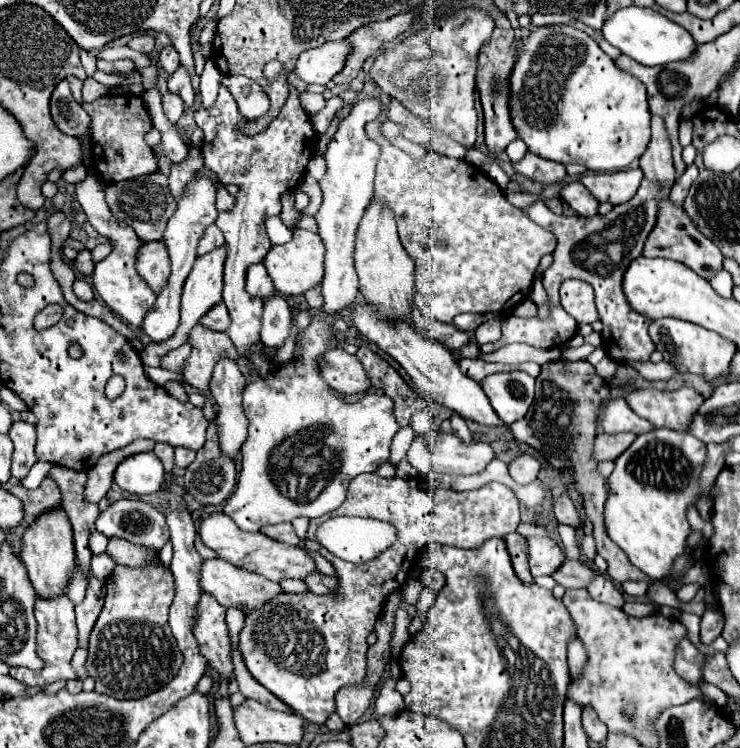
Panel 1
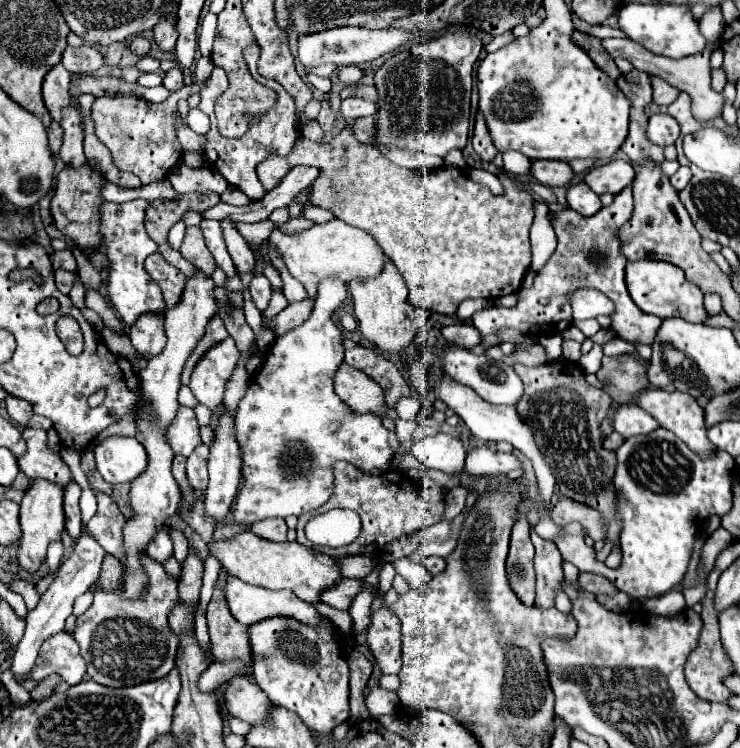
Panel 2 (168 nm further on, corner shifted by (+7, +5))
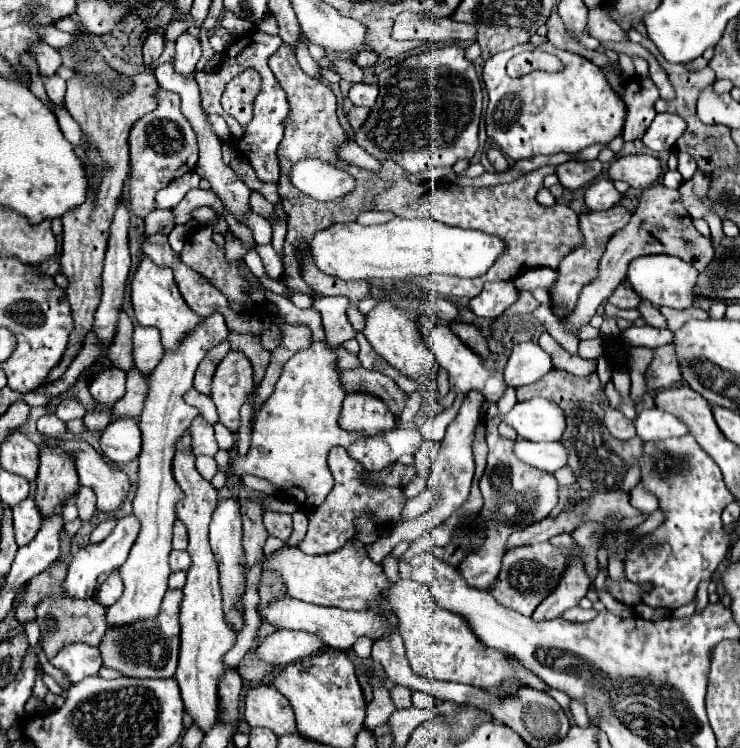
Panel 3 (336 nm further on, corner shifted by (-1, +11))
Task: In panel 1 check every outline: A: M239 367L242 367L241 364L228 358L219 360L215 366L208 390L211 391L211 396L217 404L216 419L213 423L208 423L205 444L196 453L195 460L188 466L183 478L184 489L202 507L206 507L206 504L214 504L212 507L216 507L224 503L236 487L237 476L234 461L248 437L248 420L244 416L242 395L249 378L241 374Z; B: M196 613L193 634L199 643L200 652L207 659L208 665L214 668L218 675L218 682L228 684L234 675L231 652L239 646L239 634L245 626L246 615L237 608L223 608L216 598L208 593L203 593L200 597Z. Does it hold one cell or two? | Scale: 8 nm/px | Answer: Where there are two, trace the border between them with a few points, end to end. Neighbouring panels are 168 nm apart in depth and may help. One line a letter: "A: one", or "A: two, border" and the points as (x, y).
A: two, border (214, 420), (218, 446), (226, 456), (234, 460)
B: two, border (226, 609), (224, 621), (227, 626), (226, 629), (232, 650)

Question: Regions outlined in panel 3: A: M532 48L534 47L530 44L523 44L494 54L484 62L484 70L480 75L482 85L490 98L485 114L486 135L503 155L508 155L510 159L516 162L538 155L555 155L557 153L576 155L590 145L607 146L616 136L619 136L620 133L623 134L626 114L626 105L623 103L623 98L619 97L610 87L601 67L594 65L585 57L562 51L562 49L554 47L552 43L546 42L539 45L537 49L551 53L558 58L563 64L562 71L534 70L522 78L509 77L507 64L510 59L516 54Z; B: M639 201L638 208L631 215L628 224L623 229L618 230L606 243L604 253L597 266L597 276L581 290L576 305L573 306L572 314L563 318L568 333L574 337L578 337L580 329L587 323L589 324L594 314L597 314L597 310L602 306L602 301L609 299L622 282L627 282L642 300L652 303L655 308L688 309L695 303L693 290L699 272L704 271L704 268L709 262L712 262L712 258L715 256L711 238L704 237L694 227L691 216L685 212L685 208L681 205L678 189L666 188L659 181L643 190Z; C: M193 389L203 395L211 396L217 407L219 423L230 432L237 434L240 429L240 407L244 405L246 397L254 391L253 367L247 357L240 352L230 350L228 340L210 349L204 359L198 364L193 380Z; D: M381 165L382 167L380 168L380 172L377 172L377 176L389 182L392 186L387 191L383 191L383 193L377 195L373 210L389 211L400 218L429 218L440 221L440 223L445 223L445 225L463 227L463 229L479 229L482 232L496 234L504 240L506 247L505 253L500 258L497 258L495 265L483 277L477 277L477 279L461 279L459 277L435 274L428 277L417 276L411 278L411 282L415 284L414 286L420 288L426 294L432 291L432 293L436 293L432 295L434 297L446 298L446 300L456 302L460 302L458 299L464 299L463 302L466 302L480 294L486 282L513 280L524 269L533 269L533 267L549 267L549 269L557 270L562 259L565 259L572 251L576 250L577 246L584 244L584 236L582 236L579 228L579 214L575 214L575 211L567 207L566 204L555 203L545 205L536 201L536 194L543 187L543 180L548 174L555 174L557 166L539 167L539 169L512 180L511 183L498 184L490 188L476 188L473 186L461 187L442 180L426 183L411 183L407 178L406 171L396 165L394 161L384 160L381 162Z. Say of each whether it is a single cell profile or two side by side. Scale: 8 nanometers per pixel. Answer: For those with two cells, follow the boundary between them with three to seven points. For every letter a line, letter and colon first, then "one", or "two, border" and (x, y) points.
A: one
B: two, border (699, 271), (679, 256), (664, 253), (644, 254), (637, 256), (627, 266), (625, 281)
C: two, border (230, 350), (215, 368), (211, 381), (211, 395)
D: one

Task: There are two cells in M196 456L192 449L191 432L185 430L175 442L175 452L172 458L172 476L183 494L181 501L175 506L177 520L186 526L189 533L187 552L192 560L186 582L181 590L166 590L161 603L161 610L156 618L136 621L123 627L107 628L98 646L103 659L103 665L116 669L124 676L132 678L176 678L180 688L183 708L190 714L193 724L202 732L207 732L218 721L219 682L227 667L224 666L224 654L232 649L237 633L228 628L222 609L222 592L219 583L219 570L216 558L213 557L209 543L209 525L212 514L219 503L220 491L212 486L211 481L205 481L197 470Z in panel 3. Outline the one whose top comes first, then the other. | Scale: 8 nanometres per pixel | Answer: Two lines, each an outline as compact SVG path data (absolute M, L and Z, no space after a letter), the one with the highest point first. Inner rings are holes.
M185 430L175 442L172 458L172 476L183 494L175 506L177 520L186 526L189 533L187 552L192 560L183 591L180 612L180 650L176 669L177 684L180 688L183 708L190 714L193 724L202 732L207 732L218 721L219 682L227 667L224 666L224 654L232 649L237 633L228 628L222 609L222 592L219 583L219 570L209 543L209 525L212 514L219 503L220 491L205 481L197 470L196 456L192 449L191 432Z
M166 590L160 613L156 618L136 621L123 627L107 628L98 646L103 665L132 678L174 678L181 642L179 618L182 599L183 591Z

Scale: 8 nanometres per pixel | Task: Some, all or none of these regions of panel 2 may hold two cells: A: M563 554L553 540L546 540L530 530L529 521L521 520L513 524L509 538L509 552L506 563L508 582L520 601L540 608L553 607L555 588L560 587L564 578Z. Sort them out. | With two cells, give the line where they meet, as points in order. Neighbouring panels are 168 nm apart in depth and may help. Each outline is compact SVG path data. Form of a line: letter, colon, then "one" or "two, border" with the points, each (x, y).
A: two, border (532, 531), (530, 539), (534, 549), (532, 567), (534, 571), (535, 603)

